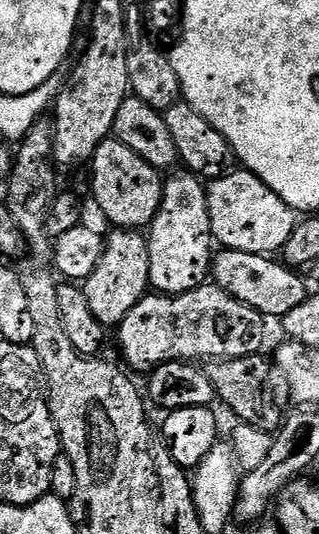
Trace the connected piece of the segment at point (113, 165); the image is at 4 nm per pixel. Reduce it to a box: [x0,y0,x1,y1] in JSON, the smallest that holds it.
[88,136,164,230]

